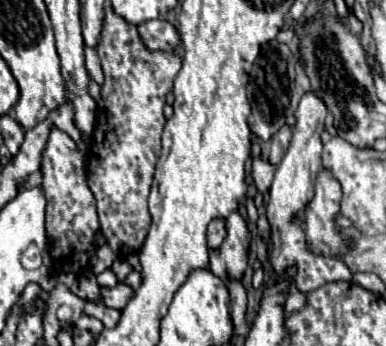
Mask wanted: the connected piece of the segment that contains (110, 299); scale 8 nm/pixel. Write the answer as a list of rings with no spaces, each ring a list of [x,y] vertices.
[[[119,282],[113,288],[101,288],[101,298],[97,304],[107,306],[107,308],[115,308],[115,310],[123,310],[123,302],[127,302],[127,298],[131,298],[131,288],[123,282]]]

